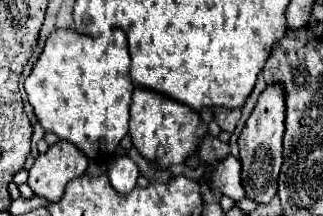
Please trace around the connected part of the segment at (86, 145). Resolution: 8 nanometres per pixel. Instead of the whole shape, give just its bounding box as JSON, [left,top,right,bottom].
[24,28,132,160]

